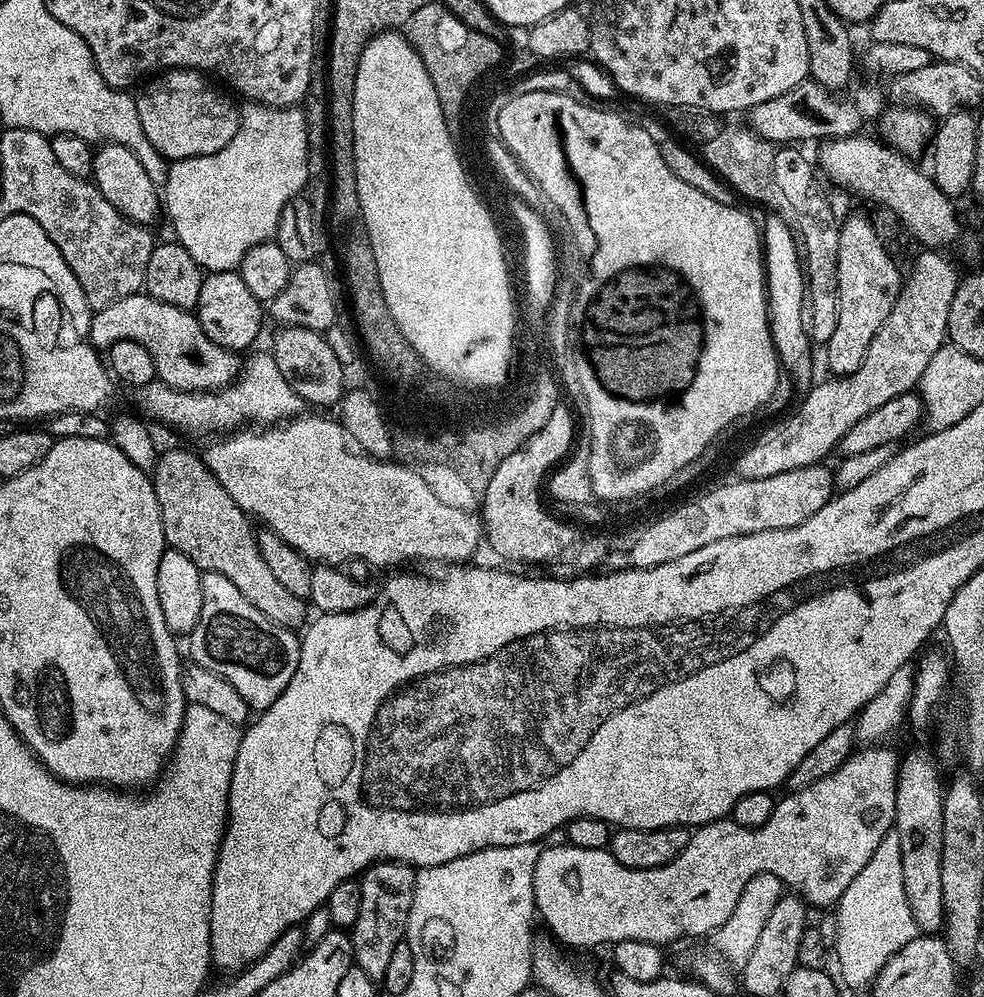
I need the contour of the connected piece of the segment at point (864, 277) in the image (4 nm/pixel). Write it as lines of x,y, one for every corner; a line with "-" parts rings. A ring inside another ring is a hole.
852,216
840,225
838,238
838,326
834,326
834,334
830,334
826,351
828,351
828,368
833,377
848,376
858,366
862,366
862,358
866,350
870,350
870,342
874,342
874,334
886,322
890,310
900,293
902,272
896,269
880,232
864,216

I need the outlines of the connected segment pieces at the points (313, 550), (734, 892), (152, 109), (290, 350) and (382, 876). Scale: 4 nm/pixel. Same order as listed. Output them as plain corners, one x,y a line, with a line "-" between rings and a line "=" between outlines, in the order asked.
297,415
283,422
273,423
271,426
252,426
256,428
244,428
241,432
232,432
229,436
224,436
221,440
216,440
205,452
202,452
202,459
205,466
213,472
222,482
226,494
234,498
234,502
240,509
248,513
249,517
255,518
261,525
267,526
272,531
287,541
290,546
304,555
307,560
319,562
324,566
340,566
343,560
348,560
351,556
357,556
360,560
365,560
368,564
373,564
376,568
392,568
404,566
407,560
452,560
448,562
468,562
476,552
476,547
482,544
482,520
479,515
471,511
460,511
456,508
446,506
434,494
434,491
423,481
422,476
416,468
407,463
397,462
392,458
377,458
365,454
363,451
348,449
350,445
349,437
344,431
343,423
339,419
327,420
324,416
304,416
=
884,746
861,747
859,750
853,751
848,760
842,762
842,766
838,766
838,770
818,778
818,782
807,784
805,788
789,791
787,793
789,796
779,797
776,800
776,805
770,814
770,818
760,828
751,830
739,828
730,818
716,820
713,824
699,825
689,835
686,842
686,850
682,850
674,859
662,866
654,866
653,868
622,866
612,857
611,851
595,846
579,848
573,844
561,842
561,844
554,845
553,848
541,847
534,866
534,902
536,903
539,919
541,921
544,919
545,926
553,932
551,935
561,945
569,944
572,948
596,948
599,944
611,946
623,940
654,942
661,946
668,946
671,940
680,940
683,936
704,936
707,932
708,935
714,934
724,925
726,918
730,918
730,914
734,914
734,906
738,906
738,898
742,898
742,890
746,886
746,882
750,882
750,878
754,878
763,872
774,874
778,877
780,883
784,885
785,889
791,890
795,895
803,898
813,909
828,907
828,909
831,909
839,904
846,886
850,886
850,882
854,878
858,878
858,870
862,870
862,866
866,866
866,862
870,862
870,854
874,854
878,842
882,842
884,835
887,835
894,826
894,817
896,815
896,774
900,767
901,757
898,752
896,756
896,752
892,748
880,747
=
194,68
164,70
149,79
141,96
135,97
136,109
142,118
146,138
171,162
214,154
234,138
240,125
240,108
234,106
220,92
208,85
209,77
=
289,324
279,329
280,333
272,340
271,355
276,357
278,370
282,370
282,378
290,382
290,386
299,394
301,401
321,404
328,408
339,405
344,399
345,365
340,364
327,341
325,333
315,332
302,326
=
381,860
365,868
359,877
361,909
350,930
353,963
374,981
383,981
394,946
406,939
410,906
414,902
417,869
400,860

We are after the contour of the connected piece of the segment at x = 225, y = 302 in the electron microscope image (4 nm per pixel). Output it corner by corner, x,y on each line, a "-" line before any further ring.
239,271
209,272
202,282
202,290
198,294
198,302
194,309
196,320
202,326
206,338
218,342
223,348
231,348
240,352
248,348
260,336
260,327
266,320
266,312
262,302
250,294
246,282
242,282

